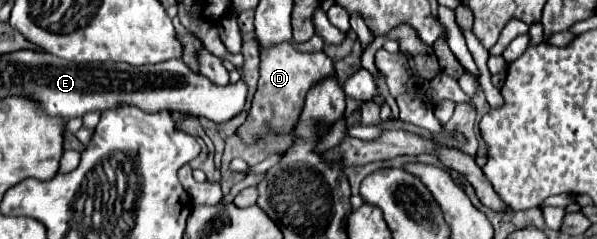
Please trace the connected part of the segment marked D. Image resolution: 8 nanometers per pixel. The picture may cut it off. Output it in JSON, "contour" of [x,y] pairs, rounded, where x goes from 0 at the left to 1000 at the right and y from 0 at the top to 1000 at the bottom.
{"contour":[[[474,176],[451,201],[434,192],[434,243],[434,343],[424,402],[424,444],[410,519],[400,536],[400,569],[414,603],[424,603],[420,569],[437,561],[447,536],[484,544],[508,460],[511,385],[521,368],[521,351],[538,326],[558,318],[561,301],[558,259],[544,218],[501,218],[491,201],[491,176]]]}

